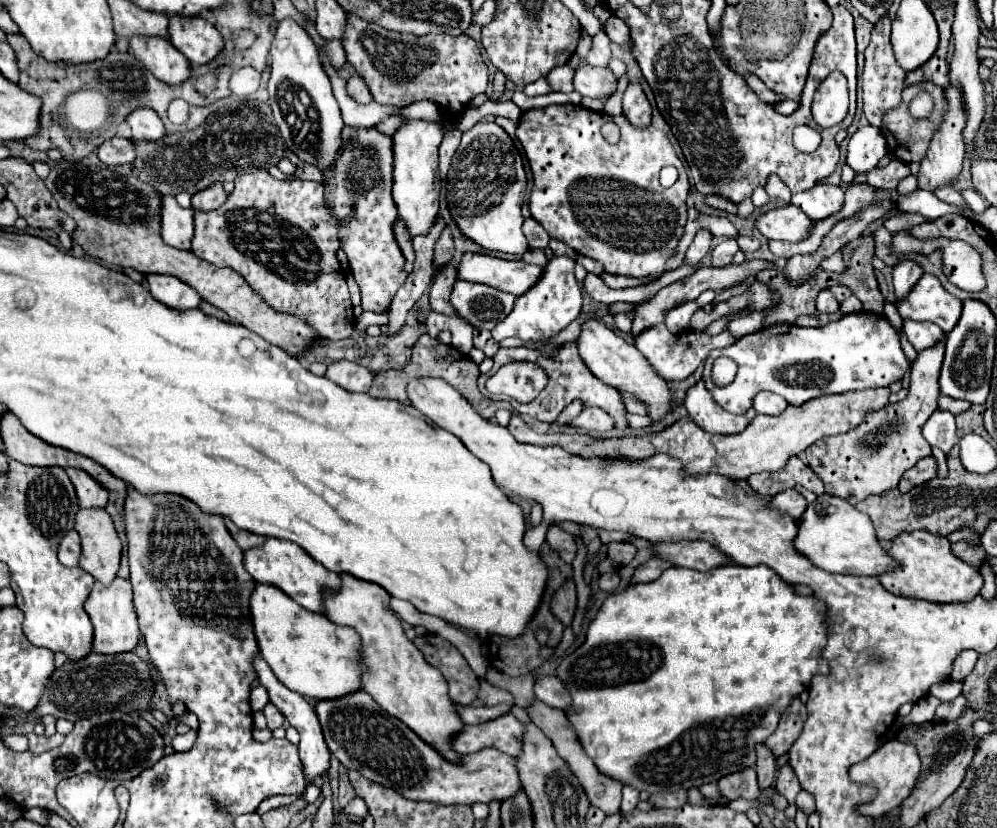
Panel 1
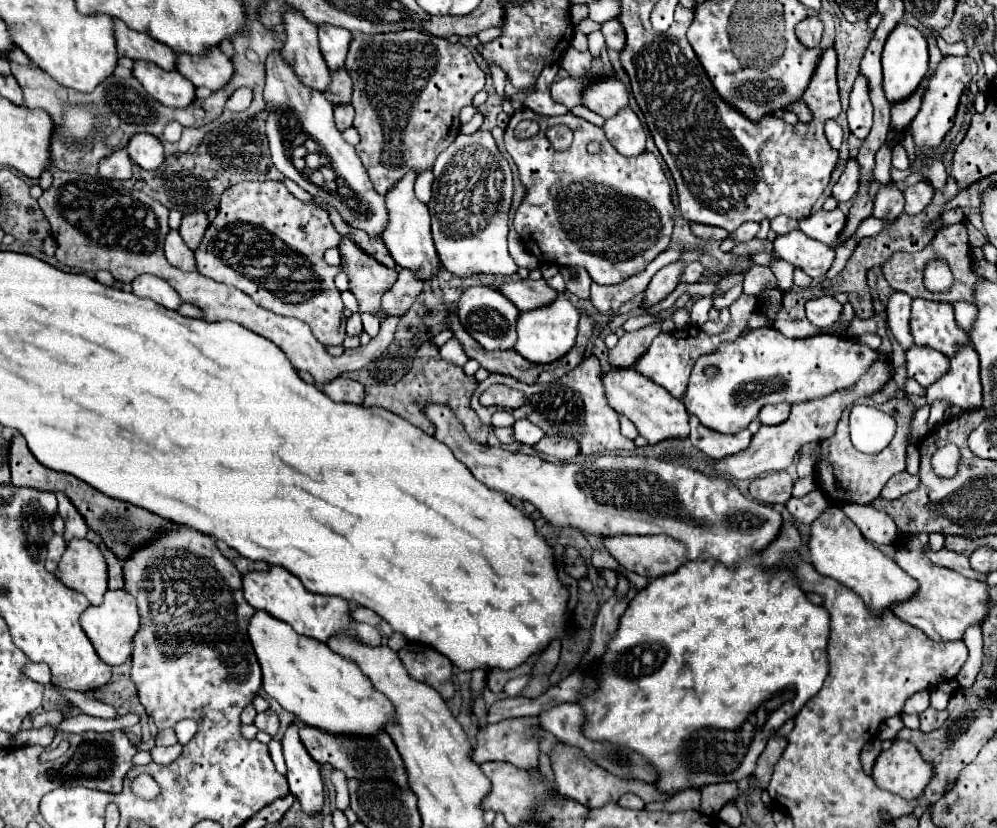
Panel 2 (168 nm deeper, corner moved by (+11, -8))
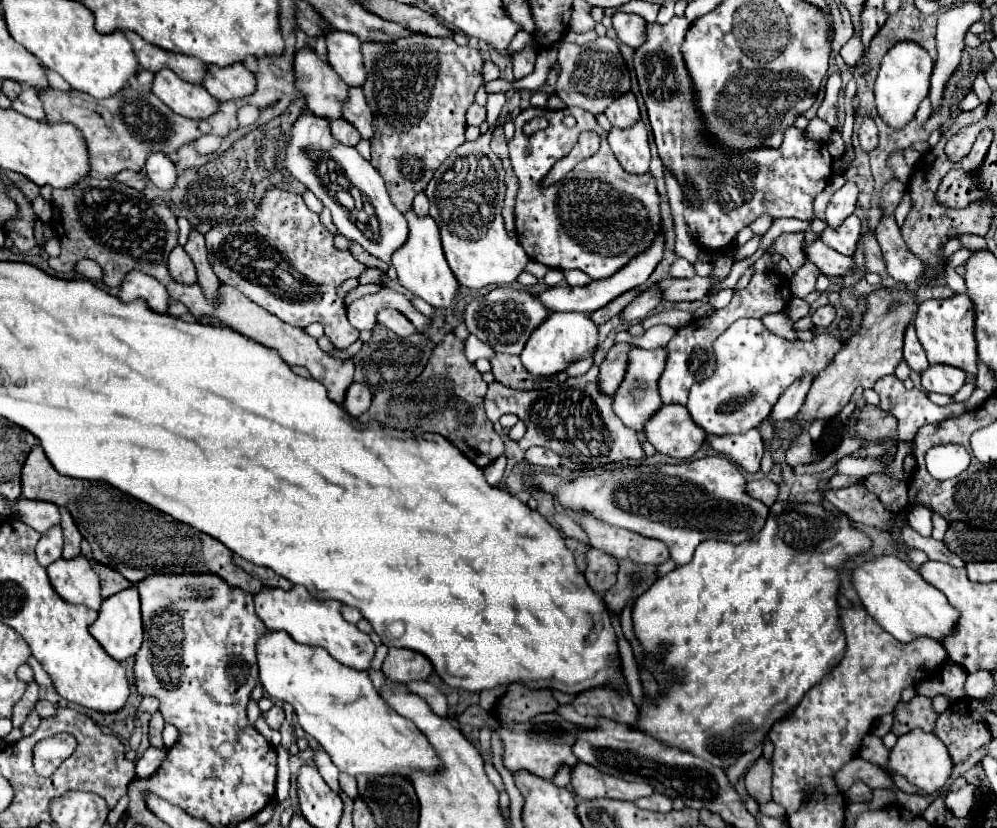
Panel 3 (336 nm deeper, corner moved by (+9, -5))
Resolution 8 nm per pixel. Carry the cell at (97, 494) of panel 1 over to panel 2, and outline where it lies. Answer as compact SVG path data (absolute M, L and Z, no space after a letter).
M56 494L58 496L58 514L64 518L66 522L66 534L64 538L86 538L88 532L88 524L84 522L84 518L80 518L76 506L72 506L72 502L68 502L66 494Z

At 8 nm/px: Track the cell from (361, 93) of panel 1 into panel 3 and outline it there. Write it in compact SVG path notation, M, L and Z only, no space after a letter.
M346 119L330 121L330 131L334 133L334 139L338 139L342 145L356 147L356 145L358 145L358 141L360 141L358 131L356 131L356 129L346 121Z

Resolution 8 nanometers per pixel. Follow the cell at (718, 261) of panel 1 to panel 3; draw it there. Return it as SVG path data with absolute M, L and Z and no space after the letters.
M676 259L670 267L670 277L676 277L676 279L684 279L684 277L694 277L694 265L688 263L686 259Z

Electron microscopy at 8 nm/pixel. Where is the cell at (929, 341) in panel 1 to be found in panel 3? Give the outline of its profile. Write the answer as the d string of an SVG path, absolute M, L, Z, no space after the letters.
M930 365L922 373L922 387L928 393L942 393L942 395L956 395L960 387L966 383L964 371L946 365Z

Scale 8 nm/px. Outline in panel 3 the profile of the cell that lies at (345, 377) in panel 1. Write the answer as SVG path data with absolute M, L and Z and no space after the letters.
M352 383L348 393L346 393L346 401L344 407L352 417L360 417L362 413L368 411L372 403L372 391L368 389L368 385L364 383Z

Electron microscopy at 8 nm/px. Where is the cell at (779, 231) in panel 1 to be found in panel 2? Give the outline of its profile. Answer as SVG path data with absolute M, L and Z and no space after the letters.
M792 230L788 234L778 234L772 240L772 250L786 262L802 268L810 278L828 272L834 260L834 250L828 250L822 242L808 238L802 230Z

